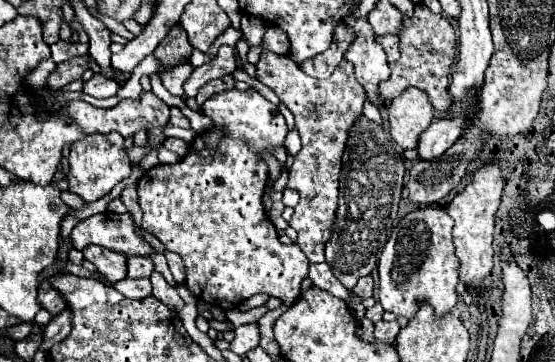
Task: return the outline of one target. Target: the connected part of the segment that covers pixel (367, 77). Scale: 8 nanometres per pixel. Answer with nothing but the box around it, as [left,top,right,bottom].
[345,16,389,106]

